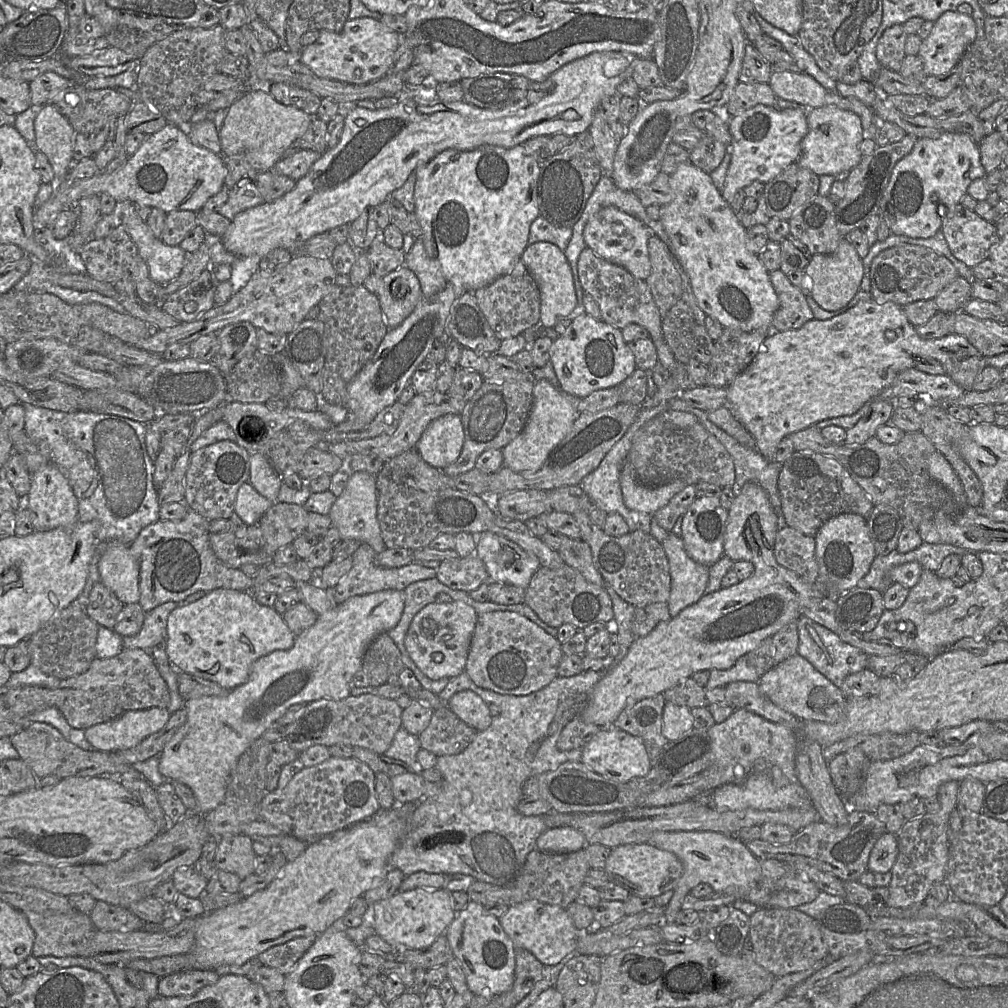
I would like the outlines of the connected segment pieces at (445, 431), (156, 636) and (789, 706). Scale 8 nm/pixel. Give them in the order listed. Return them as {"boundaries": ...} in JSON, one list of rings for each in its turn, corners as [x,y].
{"boundaries":[[[[446,414],[426,427],[416,450],[426,463],[442,470],[458,459],[463,444],[464,429],[461,416]]],[[[166,602],[145,613],[141,630],[134,636],[123,637],[123,649],[151,649],[167,639],[167,619],[177,607],[177,602]]],[[[795,654],[763,674],[759,680],[763,694],[801,721],[835,723],[845,714],[847,699],[840,687],[821,674],[806,658]]]]}

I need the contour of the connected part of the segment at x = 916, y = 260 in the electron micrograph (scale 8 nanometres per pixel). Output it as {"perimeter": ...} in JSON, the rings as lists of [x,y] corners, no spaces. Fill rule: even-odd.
{"perimeter":[[[901,244],[883,250],[872,260],[870,293],[878,303],[893,302],[902,307],[918,300],[934,299],[958,276],[945,256],[920,245]]]}

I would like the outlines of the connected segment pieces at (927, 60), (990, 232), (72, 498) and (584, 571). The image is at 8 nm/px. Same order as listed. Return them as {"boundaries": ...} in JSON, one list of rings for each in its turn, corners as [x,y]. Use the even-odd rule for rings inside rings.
{"boundaries":[[[[946,11],[935,22],[930,35],[922,41],[918,55],[924,63],[927,76],[939,76],[955,67],[976,40],[976,23],[971,15],[957,11]]],[[[959,203],[954,211],[939,205],[938,214],[943,217],[940,229],[957,260],[973,268],[989,257],[990,247],[999,239],[994,223]]],[[[51,462],[32,473],[31,487],[26,496],[35,531],[71,526],[78,521],[78,500],[73,489],[61,470]]],[[[567,538],[558,552],[564,563],[578,570],[586,580],[605,588],[605,581],[593,563],[591,548],[586,542]]]]}

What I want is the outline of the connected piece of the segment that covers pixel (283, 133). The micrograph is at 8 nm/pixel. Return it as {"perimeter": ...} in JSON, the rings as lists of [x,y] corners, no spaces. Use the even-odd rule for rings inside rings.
{"perimeter":[[[269,86],[264,87],[267,89],[243,93],[229,107],[219,132],[222,152],[231,158],[246,160],[259,173],[271,170],[314,118],[299,108],[278,102],[269,93]]]}

